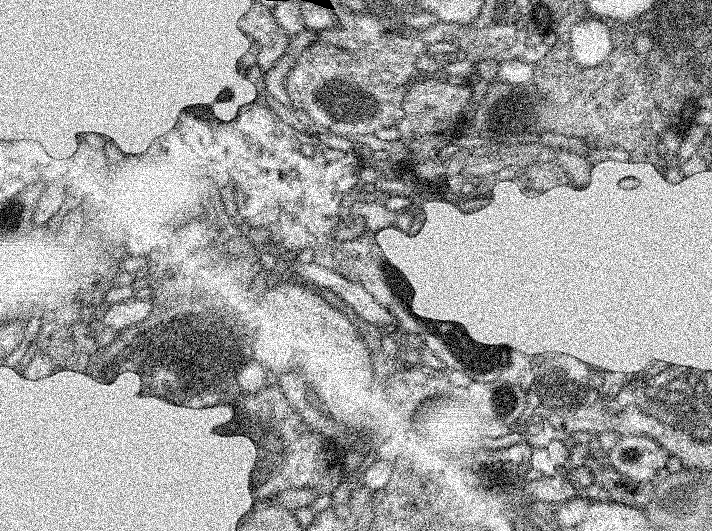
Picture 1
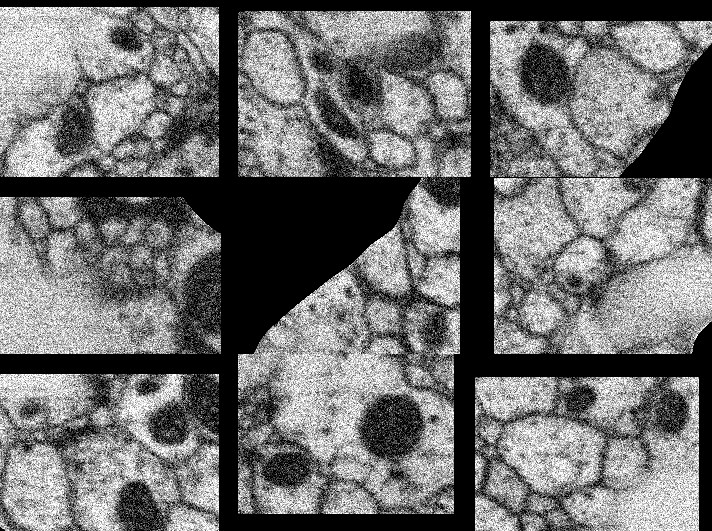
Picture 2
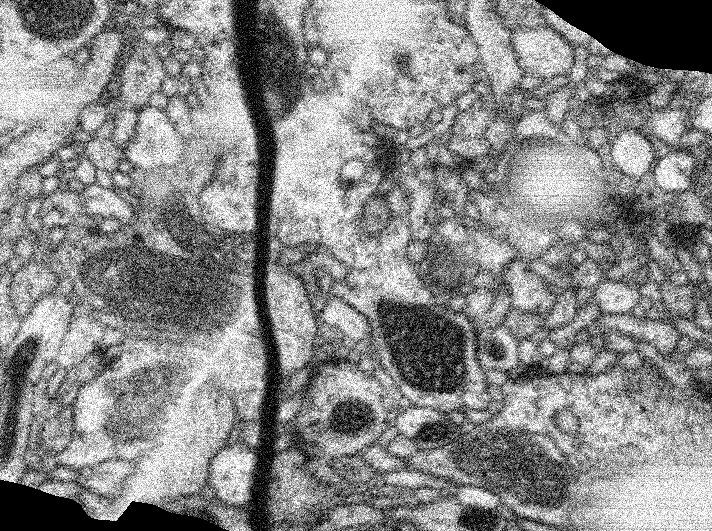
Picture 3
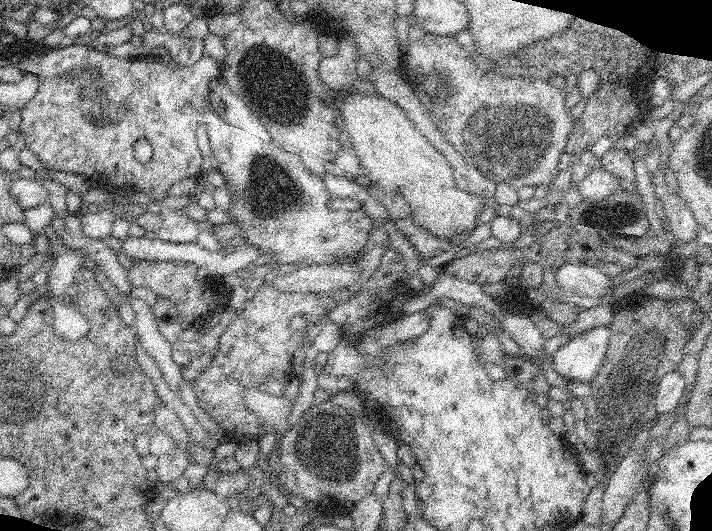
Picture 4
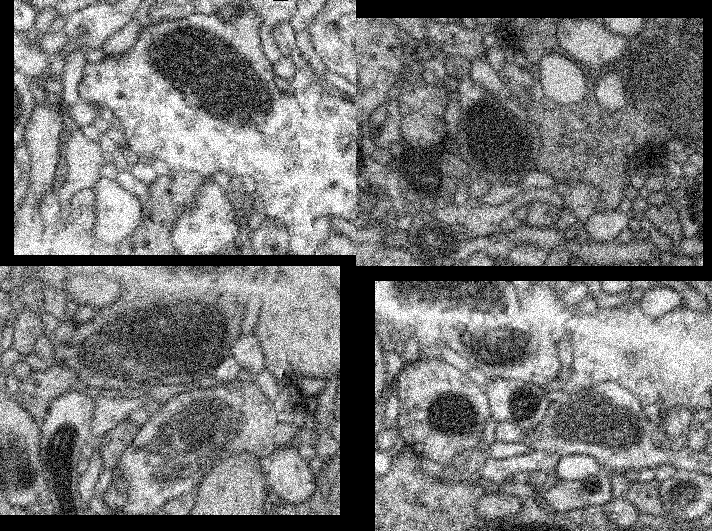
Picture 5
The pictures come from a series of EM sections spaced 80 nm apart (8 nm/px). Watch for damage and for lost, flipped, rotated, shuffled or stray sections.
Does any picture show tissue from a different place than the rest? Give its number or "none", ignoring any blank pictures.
2

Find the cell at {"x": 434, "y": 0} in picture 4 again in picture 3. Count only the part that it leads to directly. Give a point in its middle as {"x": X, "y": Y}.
{"x": 238, "y": 474}

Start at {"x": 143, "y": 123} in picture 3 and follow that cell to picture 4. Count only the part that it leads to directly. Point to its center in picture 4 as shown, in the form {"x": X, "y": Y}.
{"x": 577, "y": 360}

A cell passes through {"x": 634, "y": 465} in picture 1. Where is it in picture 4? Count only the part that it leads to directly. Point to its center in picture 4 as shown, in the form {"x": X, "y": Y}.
{"x": 110, "y": 0}

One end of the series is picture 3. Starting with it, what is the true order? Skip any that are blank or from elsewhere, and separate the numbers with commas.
3, 5, 1, 4

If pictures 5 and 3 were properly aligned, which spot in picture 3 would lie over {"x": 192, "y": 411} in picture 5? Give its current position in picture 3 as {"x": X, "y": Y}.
{"x": 173, "y": 366}

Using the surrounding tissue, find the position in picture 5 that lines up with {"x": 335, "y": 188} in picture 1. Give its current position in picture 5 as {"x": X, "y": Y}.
{"x": 355, "y": 157}

